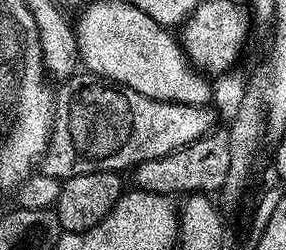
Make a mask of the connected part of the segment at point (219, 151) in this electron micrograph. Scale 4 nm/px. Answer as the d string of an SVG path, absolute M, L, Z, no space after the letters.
M215 129L199 141L158 159L148 159L132 168L131 176L142 191L177 197L177 194L214 193L222 190L230 173L231 139L228 130Z

